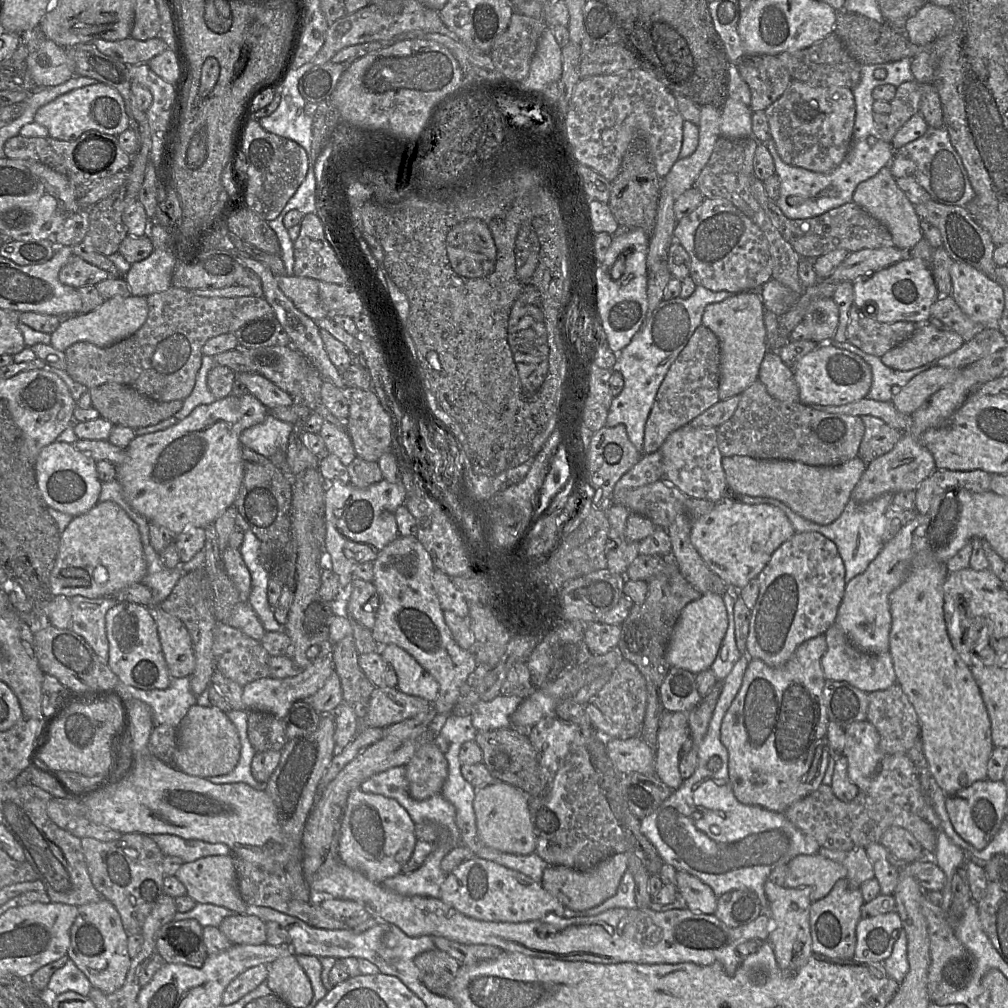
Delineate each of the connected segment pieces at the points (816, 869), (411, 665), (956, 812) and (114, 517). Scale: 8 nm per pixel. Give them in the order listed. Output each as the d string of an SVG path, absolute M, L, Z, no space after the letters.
M819 854L798 855L788 864L784 886L811 888L811 903L827 896L834 884L847 876L846 868Z
M394 644L381 646L376 651L393 666L398 682L397 688L405 694L418 696L433 703L437 698L439 684L414 657Z
M982 780L945 798L945 808L955 832L968 844L981 850L999 830L1005 815L1007 792L1002 781Z
M98 502L88 512L75 516L61 533L59 551L49 580L50 594L68 598L76 595L87 598L112 596L133 583L142 582L146 573L147 564L137 524L115 502Z

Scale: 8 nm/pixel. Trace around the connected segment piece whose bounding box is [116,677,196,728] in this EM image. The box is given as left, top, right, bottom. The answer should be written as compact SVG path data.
M190 677L173 678L168 688L142 690L118 682L116 685L127 699L146 703L152 711L154 726L169 725L178 728L189 708L196 704L190 687Z

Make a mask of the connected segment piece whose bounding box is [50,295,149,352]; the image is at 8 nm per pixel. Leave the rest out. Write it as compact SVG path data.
M115 296L105 300L101 306L87 314L61 319L58 328L50 334L50 345L63 352L76 342L89 342L98 347L109 347L139 330L147 319L148 311L146 297Z

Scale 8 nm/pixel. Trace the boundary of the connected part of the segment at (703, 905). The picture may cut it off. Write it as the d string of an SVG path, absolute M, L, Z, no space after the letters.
M677 871L676 879L678 896L685 902L688 909L705 914L715 913L718 897L710 886L684 871Z

